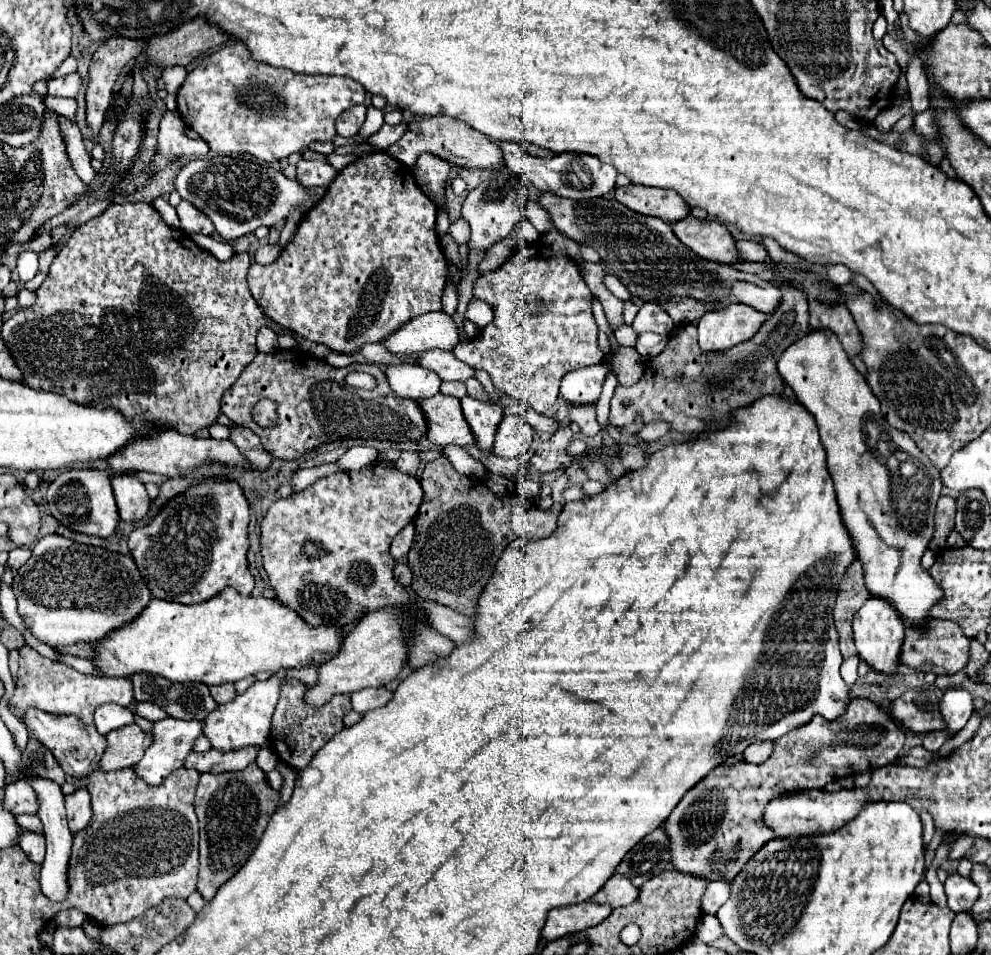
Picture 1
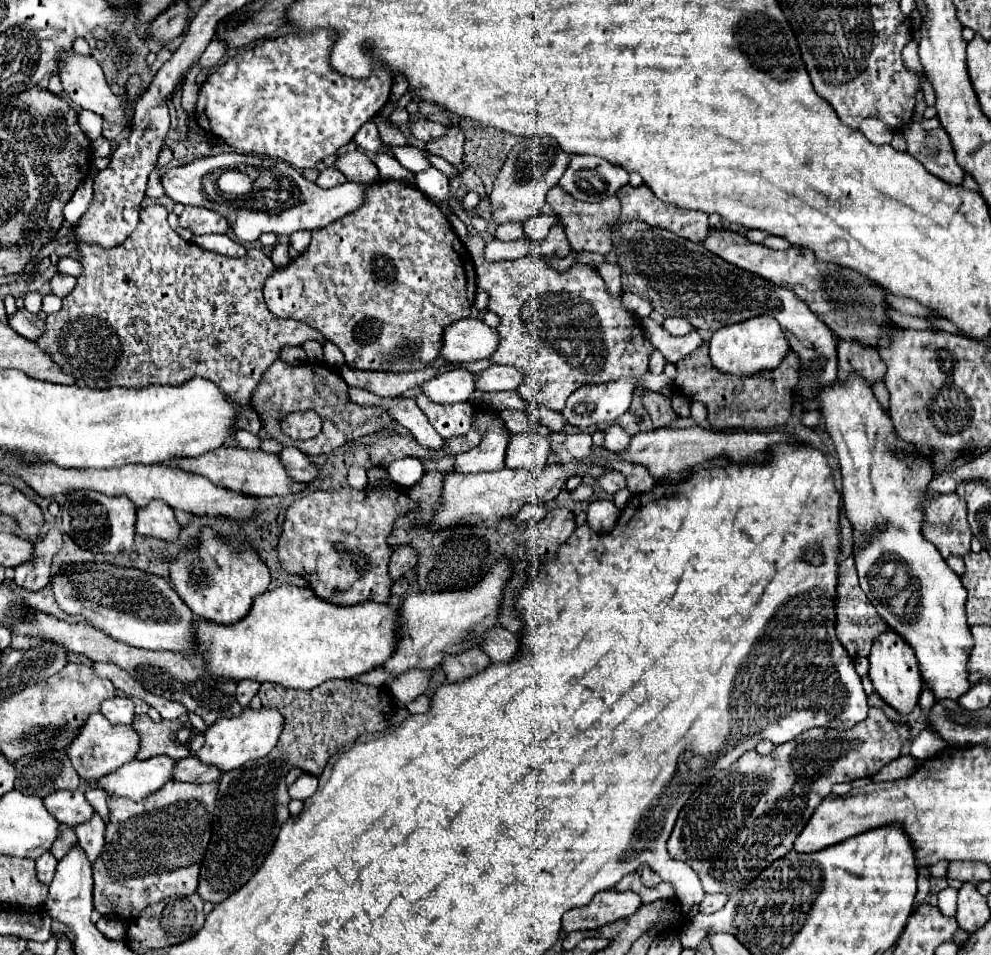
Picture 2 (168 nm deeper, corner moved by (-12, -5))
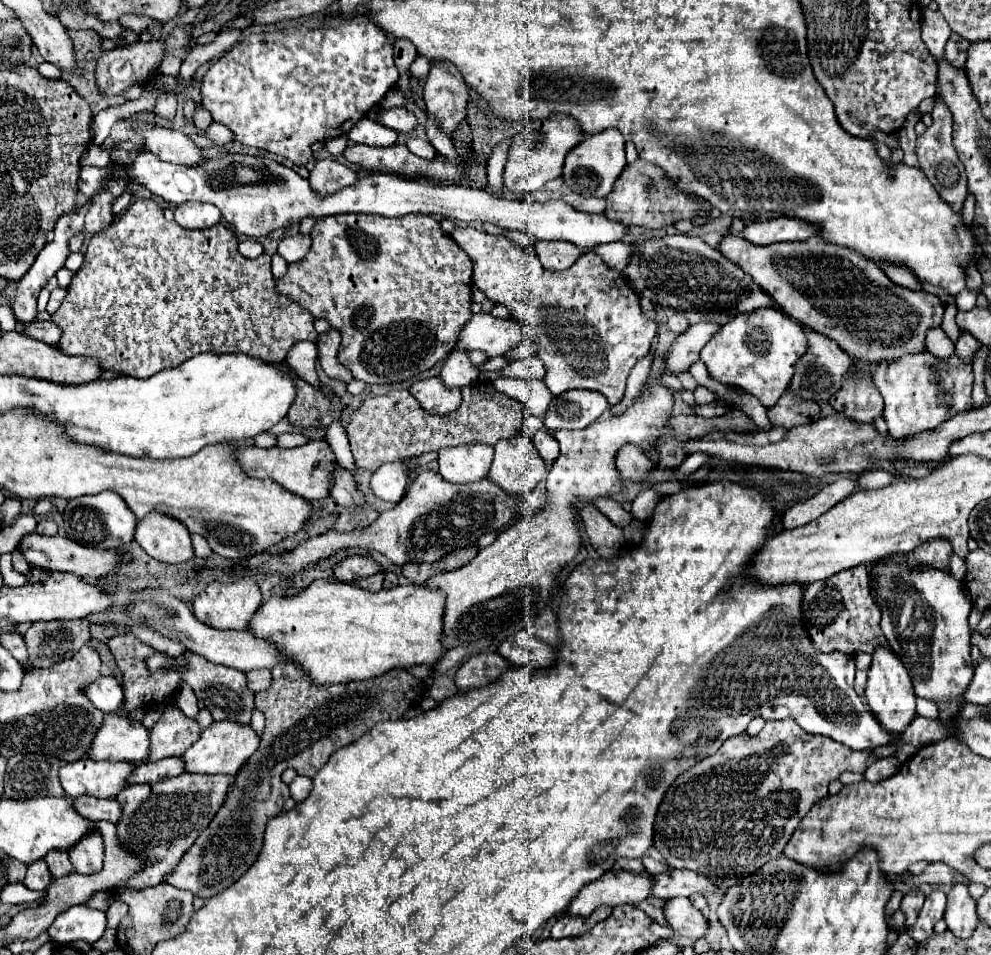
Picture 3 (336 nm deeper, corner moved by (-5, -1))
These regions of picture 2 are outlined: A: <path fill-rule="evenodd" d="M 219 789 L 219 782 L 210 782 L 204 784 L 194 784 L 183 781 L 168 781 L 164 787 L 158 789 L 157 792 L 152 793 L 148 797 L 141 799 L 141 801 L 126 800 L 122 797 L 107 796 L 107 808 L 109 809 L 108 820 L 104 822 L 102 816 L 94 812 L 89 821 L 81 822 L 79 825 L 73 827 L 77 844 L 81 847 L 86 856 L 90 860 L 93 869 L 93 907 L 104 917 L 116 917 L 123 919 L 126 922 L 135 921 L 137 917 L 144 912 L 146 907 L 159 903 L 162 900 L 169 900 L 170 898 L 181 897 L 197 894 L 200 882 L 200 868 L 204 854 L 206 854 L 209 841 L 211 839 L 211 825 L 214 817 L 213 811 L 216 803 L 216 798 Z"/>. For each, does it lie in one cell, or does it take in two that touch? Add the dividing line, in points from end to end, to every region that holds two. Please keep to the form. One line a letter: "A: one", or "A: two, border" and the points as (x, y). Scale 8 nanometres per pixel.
A: two, border (105, 822), (103, 847), (92, 864)

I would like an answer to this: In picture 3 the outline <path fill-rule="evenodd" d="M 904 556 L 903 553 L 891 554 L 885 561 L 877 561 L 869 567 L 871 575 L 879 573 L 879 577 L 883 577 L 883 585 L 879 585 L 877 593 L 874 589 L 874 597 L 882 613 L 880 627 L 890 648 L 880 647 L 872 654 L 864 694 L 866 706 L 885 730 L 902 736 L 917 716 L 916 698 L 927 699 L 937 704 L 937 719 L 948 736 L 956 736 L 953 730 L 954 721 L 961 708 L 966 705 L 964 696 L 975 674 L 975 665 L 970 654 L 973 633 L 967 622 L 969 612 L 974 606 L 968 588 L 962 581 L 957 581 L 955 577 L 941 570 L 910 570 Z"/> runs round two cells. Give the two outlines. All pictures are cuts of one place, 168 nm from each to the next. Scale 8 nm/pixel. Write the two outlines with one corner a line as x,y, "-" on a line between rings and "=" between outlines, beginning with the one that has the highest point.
891,554
890,558
869,567
869,573
879,573
883,585
874,589
874,597
882,616
880,627
887,642
899,657
911,677
916,698
927,699
936,703
938,721
948,736
954,733
954,721
963,706
964,696
968,691
975,665
971,660
971,638
967,619
973,603
968,588
962,581
941,570
907,568
905,554
=
884,647
875,649
866,684
864,698
868,710
871,710
872,715
885,730
896,736
902,736
917,716
916,696
912,688
911,677
908,677
903,663
899,657
895,656
895,653
892,653
892,649

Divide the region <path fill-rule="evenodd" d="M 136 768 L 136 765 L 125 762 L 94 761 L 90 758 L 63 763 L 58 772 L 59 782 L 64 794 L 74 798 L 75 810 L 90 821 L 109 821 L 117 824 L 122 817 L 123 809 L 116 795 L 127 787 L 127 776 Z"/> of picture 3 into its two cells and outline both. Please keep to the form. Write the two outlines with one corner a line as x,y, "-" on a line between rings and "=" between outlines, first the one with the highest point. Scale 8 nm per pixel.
90,758
63,763
58,772
64,794
77,798
91,796
98,798
116,797
127,787
127,776
136,765
125,762
94,761
=
77,797
74,798
74,807
83,817
90,818
90,821
109,821
112,824
119,823
123,813
116,797

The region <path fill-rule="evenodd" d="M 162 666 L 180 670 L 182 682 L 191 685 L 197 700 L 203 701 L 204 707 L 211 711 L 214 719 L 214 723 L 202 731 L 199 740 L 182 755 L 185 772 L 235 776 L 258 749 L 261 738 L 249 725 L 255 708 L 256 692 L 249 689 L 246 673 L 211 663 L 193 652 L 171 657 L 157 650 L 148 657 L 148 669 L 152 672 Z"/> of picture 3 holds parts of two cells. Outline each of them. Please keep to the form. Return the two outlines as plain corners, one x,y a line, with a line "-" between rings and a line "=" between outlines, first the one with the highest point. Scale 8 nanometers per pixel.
158,650
148,657
148,669
156,671
162,666
178,668
182,674
182,682
193,688
198,701
203,701
204,707
211,711
214,721
235,721
236,724
248,725
255,708
256,692
248,687
247,675
231,667
217,665
207,661
201,655
188,652
178,657
171,657
=
214,721
210,727
202,731
199,740
195,741
184,755
184,769
191,774
224,774
235,776
247,760
255,753
260,738
250,725
236,724
235,721

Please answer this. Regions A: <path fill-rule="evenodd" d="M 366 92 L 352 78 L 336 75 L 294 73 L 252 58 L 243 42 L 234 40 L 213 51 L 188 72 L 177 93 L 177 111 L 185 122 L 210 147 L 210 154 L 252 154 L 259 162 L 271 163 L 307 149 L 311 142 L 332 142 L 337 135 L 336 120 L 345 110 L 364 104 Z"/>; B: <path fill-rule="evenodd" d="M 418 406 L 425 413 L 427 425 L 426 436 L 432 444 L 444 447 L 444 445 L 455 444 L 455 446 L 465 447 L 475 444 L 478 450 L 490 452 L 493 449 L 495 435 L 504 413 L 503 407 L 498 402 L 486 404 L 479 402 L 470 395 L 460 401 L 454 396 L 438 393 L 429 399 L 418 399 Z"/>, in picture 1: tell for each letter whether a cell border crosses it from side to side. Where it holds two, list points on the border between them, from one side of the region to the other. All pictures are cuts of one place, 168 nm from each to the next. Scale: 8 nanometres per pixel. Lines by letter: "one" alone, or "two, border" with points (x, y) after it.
A: one
B: two, border (461, 401), (461, 412), (475, 443)

